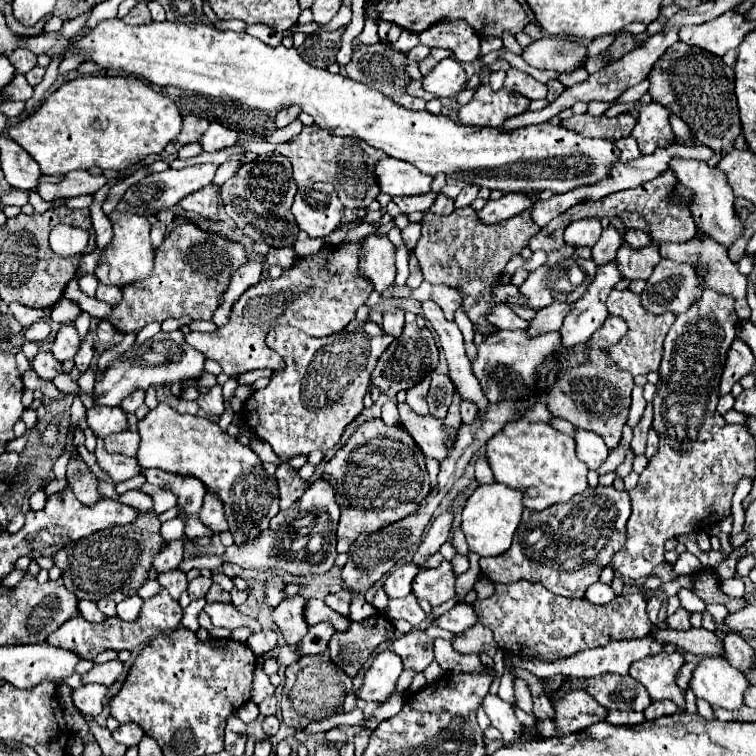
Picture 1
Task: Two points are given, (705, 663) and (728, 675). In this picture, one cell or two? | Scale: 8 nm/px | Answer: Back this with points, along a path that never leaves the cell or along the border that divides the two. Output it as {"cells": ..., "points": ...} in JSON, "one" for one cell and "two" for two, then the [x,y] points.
{"cells":"one","points":[[717,669]]}

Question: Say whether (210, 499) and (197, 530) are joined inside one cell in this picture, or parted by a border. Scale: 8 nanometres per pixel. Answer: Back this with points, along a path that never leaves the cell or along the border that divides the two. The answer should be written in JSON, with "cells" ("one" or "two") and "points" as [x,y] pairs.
{"cells":"two","points":[[199,515],[199,517],[201,518],[201,523],[204,523],[206,526],[209,526],[216,533],[216,535]]}

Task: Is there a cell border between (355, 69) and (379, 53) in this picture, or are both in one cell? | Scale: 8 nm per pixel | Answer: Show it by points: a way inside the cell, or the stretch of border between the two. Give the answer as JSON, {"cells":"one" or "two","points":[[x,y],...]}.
{"cells":"one","points":[[369,67]]}

